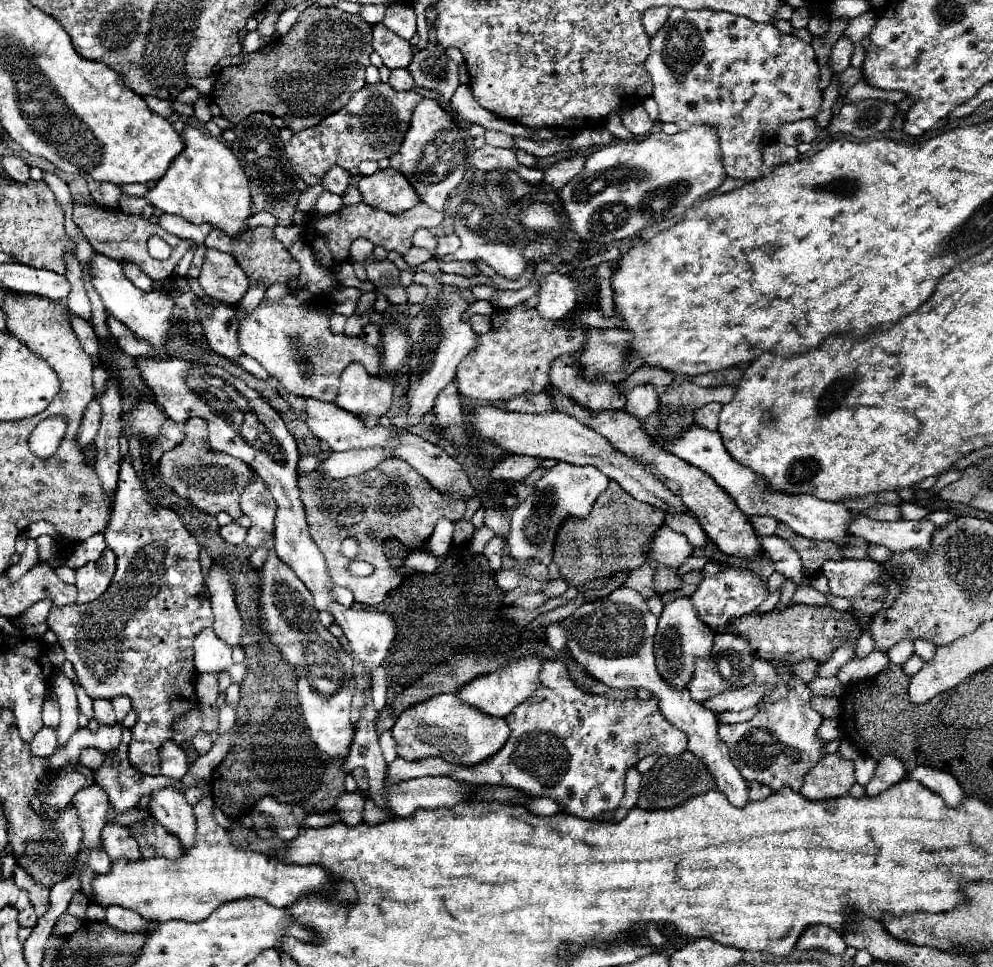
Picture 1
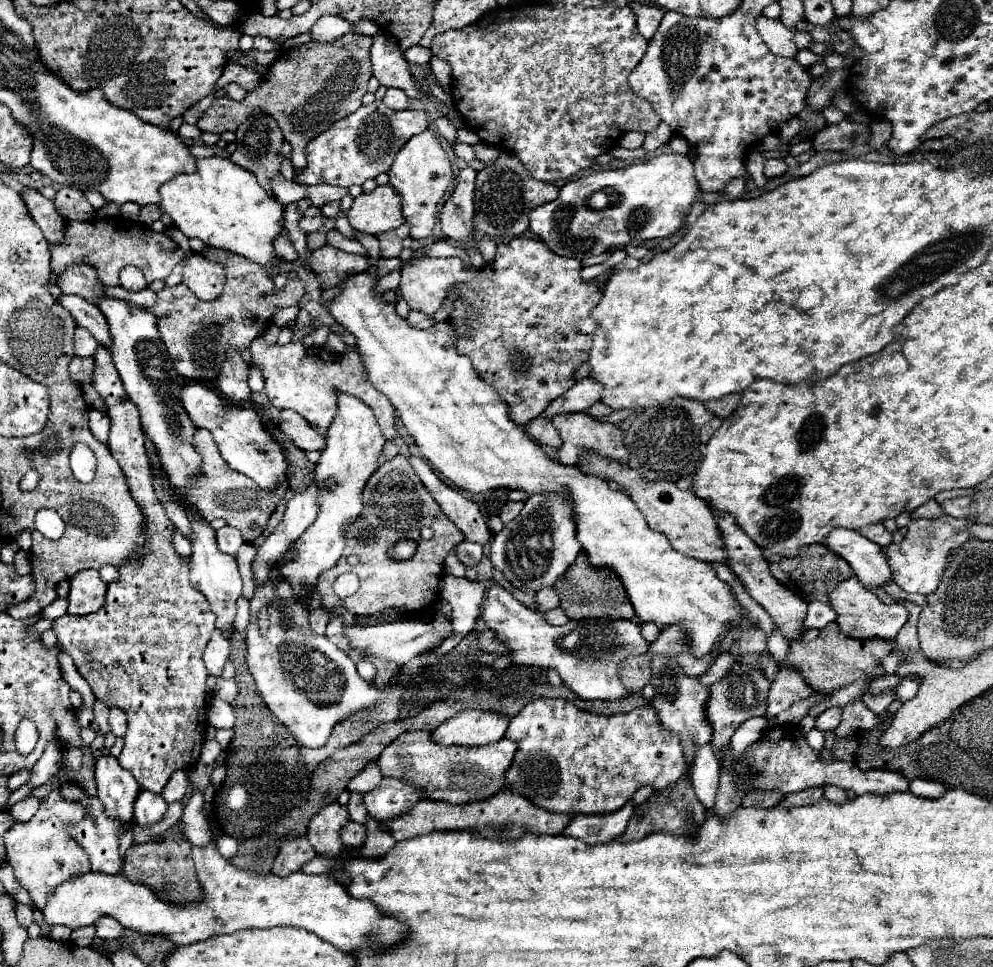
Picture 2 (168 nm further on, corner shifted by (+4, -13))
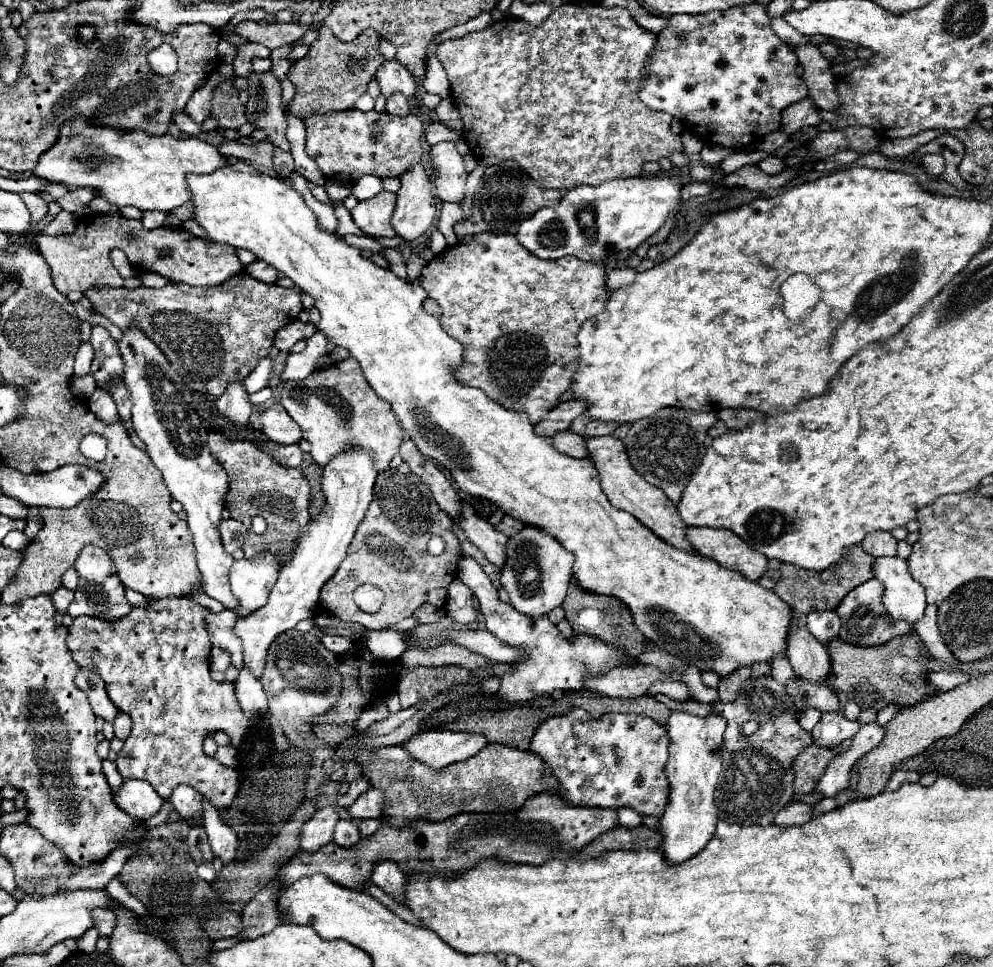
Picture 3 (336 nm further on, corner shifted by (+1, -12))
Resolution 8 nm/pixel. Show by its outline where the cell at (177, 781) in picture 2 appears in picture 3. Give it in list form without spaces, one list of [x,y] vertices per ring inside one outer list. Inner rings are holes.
[[[179,785],[175,787],[175,791],[169,797],[169,803],[173,803],[173,807],[179,811],[179,815],[183,819],[193,819],[197,815],[201,815],[201,795],[199,791],[195,791],[193,787],[187,785]]]

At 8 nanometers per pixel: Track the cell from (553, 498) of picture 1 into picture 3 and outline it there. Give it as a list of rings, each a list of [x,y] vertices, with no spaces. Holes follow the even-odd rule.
[[[525,525],[517,535],[507,541],[507,559],[501,569],[501,585],[509,593],[511,605],[527,615],[545,615],[559,607],[567,595],[571,581],[571,567],[575,557],[561,547],[557,539],[551,539],[543,529]]]

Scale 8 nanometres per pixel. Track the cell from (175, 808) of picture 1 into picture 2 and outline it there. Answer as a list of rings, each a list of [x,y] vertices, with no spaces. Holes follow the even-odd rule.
[[[140,790],[136,802],[134,802],[134,822],[142,826],[152,826],[160,822],[160,818],[166,814],[166,800],[160,794]]]

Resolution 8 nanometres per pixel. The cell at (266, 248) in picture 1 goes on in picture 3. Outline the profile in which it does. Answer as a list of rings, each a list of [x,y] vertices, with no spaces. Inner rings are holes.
[[[247,271],[237,273],[227,279],[223,285],[213,289],[189,287],[189,285],[165,285],[161,289],[125,289],[125,287],[91,287],[91,291],[83,291],[83,295],[93,303],[93,309],[115,323],[121,331],[129,327],[133,319],[145,335],[151,335],[151,341],[167,355],[171,365],[179,371],[185,385],[191,391],[221,395],[225,387],[235,379],[245,379],[253,367],[269,353],[273,345],[273,337],[277,329],[297,319],[297,313],[303,309],[301,291],[299,289],[281,289],[279,285],[263,283],[251,277]]]

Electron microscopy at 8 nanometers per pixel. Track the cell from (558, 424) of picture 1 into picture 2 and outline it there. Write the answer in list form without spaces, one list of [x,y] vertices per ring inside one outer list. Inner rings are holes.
[[[592,460],[592,468],[596,468],[596,472],[592,472],[592,476],[598,476],[602,480],[614,480],[622,488],[626,488],[630,492],[630,498],[634,500],[634,504],[646,516],[648,526],[652,530],[664,534],[678,552],[682,552],[684,556],[702,560],[702,562],[728,564],[728,552],[726,552],[722,532],[718,530],[712,510],[700,498],[696,498],[690,490],[680,490],[672,482],[664,482],[664,480],[648,482],[632,468],[616,468],[616,464],[602,464],[602,462],[604,460]]]

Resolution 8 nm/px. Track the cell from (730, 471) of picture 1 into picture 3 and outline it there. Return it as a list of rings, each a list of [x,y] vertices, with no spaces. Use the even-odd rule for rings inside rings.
[[[875,557],[871,565],[873,577],[883,583],[883,605],[893,619],[915,623],[925,611],[925,591],[911,577],[907,561],[901,557]]]

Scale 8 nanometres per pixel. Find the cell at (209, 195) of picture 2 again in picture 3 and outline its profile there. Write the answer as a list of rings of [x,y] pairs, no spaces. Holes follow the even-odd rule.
[[[237,161],[233,165],[225,165],[221,167],[219,171],[213,171],[209,175],[187,175],[187,185],[189,185],[189,195],[191,195],[191,203],[193,203],[193,209],[195,209],[195,215],[193,219],[207,231],[209,239],[215,241],[215,243],[225,243],[225,245],[231,245],[231,247],[237,247],[237,249],[247,249],[251,253],[257,255],[257,259],[265,261],[267,265],[275,267],[281,275],[289,277],[301,291],[309,293],[313,299],[315,299],[315,307],[319,309],[321,313],[321,321],[319,321],[319,331],[323,331],[329,339],[335,341],[335,345],[341,345],[341,347],[347,347],[349,353],[359,361],[361,369],[363,369],[363,375],[365,379],[369,381],[369,385],[373,387],[373,391],[383,399],[387,401],[395,415],[399,417],[405,433],[415,441],[415,445],[419,447],[419,451],[425,455],[425,457],[431,457],[435,459],[437,463],[441,463],[445,469],[451,471],[453,479],[455,479],[455,485],[459,487],[459,491],[467,493],[467,495],[477,495],[477,497],[483,497],[483,499],[489,499],[493,503],[497,503],[507,515],[515,517],[515,519],[521,519],[523,523],[527,525],[535,525],[535,527],[543,527],[543,531],[547,531],[549,535],[553,535],[555,539],[561,541],[561,545],[575,553],[575,563],[573,563],[573,577],[577,579],[577,583],[587,589],[587,591],[593,591],[593,593],[601,593],[601,595],[615,595],[619,597],[633,613],[633,619],[635,619],[635,625],[639,627],[639,631],[655,645],[659,645],[661,649],[665,649],[667,653],[687,661],[689,665],[695,665],[697,669],[701,671],[715,671],[719,675],[727,675],[735,669],[739,669],[741,665],[753,665],[757,661],[771,661],[773,655],[777,653],[785,653],[785,647],[787,647],[787,633],[789,633],[789,621],[791,621],[791,607],[781,599],[777,597],[773,591],[761,587],[759,583],[755,581],[749,581],[745,579],[743,575],[735,573],[735,571],[729,571],[729,569],[723,569],[719,567],[715,561],[703,557],[703,555],[687,555],[687,551],[679,551],[677,547],[671,547],[669,543],[663,543],[663,539],[659,539],[653,531],[647,531],[647,527],[643,527],[633,515],[627,515],[625,511],[621,509],[615,509],[607,495],[601,491],[601,485],[599,485],[599,475],[597,475],[597,469],[593,467],[593,463],[589,459],[573,459],[569,455],[563,455],[563,453],[557,453],[553,447],[551,447],[551,439],[549,437],[539,437],[533,433],[533,425],[529,423],[529,417],[527,413],[523,411],[507,411],[503,409],[499,403],[493,403],[493,399],[487,399],[487,395],[475,387],[467,387],[467,385],[461,385],[457,379],[455,379],[455,371],[463,365],[463,347],[461,343],[457,343],[453,337],[449,337],[439,319],[425,313],[423,311],[423,299],[427,297],[423,287],[419,285],[419,281],[415,281],[415,285],[409,285],[407,281],[399,279],[393,271],[389,269],[381,269],[377,267],[375,263],[371,263],[371,259],[365,259],[361,255],[359,249],[343,243],[341,237],[337,237],[335,233],[327,233],[327,231],[321,231],[317,227],[317,221],[315,221],[315,215],[311,213],[311,209],[305,205],[303,197],[299,195],[299,191],[295,191],[289,183],[285,181],[279,181],[277,177],[271,177],[263,171],[259,171],[257,167],[253,167],[251,163],[243,163],[243,161]]]

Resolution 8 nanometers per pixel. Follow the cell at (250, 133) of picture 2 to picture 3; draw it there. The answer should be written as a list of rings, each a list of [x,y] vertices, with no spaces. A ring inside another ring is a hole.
[[[271,71],[251,73],[245,117],[255,125],[255,129],[263,129],[267,133],[267,141],[283,151],[289,151],[289,141],[285,137],[287,113],[281,99],[281,85]]]

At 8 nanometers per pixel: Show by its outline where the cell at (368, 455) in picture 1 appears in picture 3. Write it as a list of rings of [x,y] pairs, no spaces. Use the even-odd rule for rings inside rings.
[[[261,551],[259,555],[255,555],[255,559],[237,559],[231,567],[231,591],[233,595],[241,601],[241,607],[237,611],[237,615],[247,615],[259,607],[263,607],[267,603],[267,595],[271,591],[271,587],[275,585],[279,573],[279,553],[269,553],[269,551]]]

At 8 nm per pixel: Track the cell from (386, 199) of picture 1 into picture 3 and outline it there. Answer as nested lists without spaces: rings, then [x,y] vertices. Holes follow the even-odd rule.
[[[379,191],[375,197],[367,201],[359,201],[351,211],[355,225],[371,237],[395,237],[395,229],[391,227],[391,215],[397,203],[397,195],[389,191]]]

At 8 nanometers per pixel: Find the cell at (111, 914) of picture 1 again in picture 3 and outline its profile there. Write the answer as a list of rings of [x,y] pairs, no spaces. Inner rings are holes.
[[[107,909],[93,911],[93,921],[95,921],[95,927],[97,927],[99,935],[109,937],[113,933],[113,927],[115,927],[115,913],[107,911]]]

